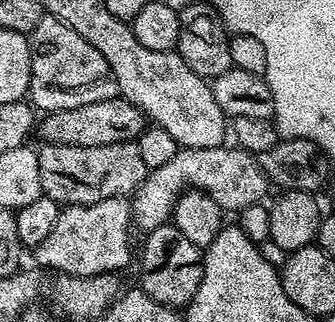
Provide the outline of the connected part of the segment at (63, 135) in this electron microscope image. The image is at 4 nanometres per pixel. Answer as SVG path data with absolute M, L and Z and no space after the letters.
M118 95L115 98L107 98L103 102L90 102L87 106L75 106L75 110L55 110L54 112L46 112L40 117L39 123L36 125L35 132L40 139L47 144L62 144L63 146L111 146L115 142L127 142L128 140L136 141L137 136L144 128L147 127L147 117L139 111L139 109L131 102L127 102L125 97Z

